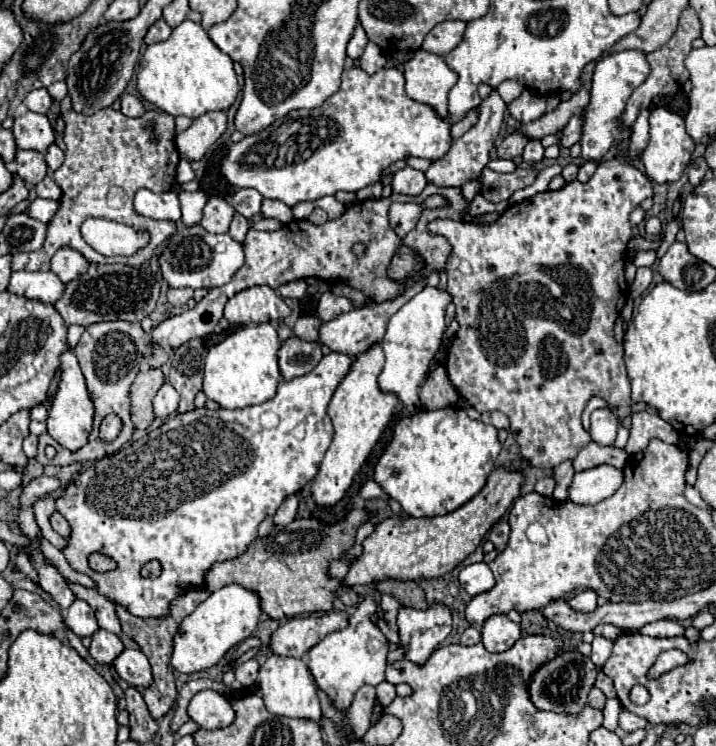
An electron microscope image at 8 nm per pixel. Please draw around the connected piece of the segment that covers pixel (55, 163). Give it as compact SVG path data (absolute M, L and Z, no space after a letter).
M52 144L52 146L44 152L44 160L46 160L50 172L56 172L56 170L62 166L62 162L64 162L64 152L62 152L56 144Z

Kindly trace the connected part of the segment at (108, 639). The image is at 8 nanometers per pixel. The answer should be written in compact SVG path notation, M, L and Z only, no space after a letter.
M98 630L92 636L92 644L90 644L88 652L100 664L112 664L124 652L124 644L116 634L106 632L106 630Z

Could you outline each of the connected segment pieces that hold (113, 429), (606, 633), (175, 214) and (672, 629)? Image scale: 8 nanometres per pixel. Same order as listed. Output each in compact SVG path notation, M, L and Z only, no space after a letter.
M106 416L100 424L100 436L102 438L114 438L116 432L120 430L120 420L118 416Z
M598 624L598 628L594 628L594 634L610 638L610 640L616 640L622 634L622 630L616 628L616 626L612 626L612 624Z
M138 190L134 196L134 210L140 216L148 216L154 220L180 220L180 204L174 192L150 192Z
M662 620L662 622L652 622L650 626L644 626L640 634L656 636L656 638L672 638L672 636L684 636L684 628L676 620Z

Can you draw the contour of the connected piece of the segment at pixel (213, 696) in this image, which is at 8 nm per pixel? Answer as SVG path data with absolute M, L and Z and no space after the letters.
M214 690L198 692L194 700L190 700L190 718L206 730L216 730L216 728L226 728L236 720L236 712L232 704Z

